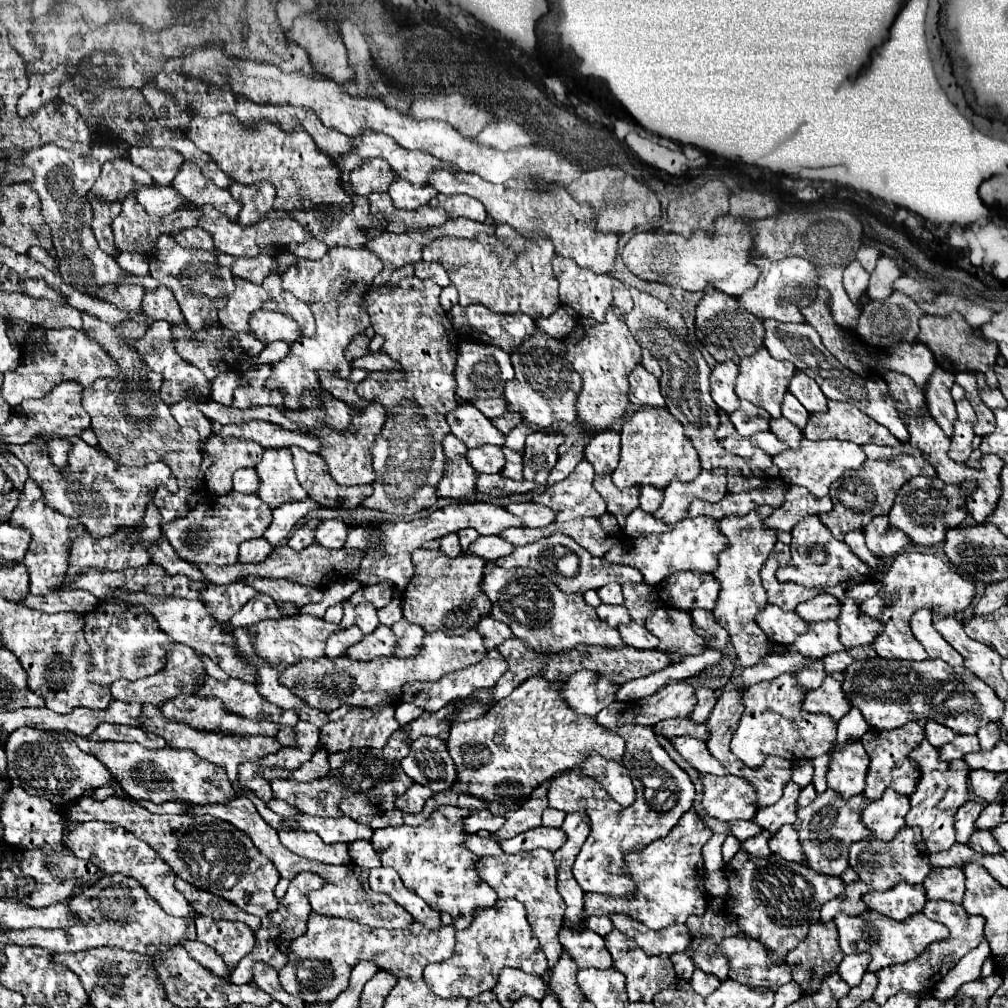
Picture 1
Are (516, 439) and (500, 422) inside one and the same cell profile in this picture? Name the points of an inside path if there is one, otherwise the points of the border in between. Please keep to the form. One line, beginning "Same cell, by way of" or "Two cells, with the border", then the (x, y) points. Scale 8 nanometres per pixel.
Two cells, with the border (506, 436), (517, 425), (520, 425), (522, 422), (524, 422)

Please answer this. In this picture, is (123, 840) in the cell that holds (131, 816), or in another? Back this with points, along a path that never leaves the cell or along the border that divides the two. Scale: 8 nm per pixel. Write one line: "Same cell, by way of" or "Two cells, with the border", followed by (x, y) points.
Two cells, with the border (73, 823), (86, 823), (89, 821), (116, 823), (133, 833), (141, 841), (147, 843), (151, 849), (159, 853), (163, 861), (171, 868)

